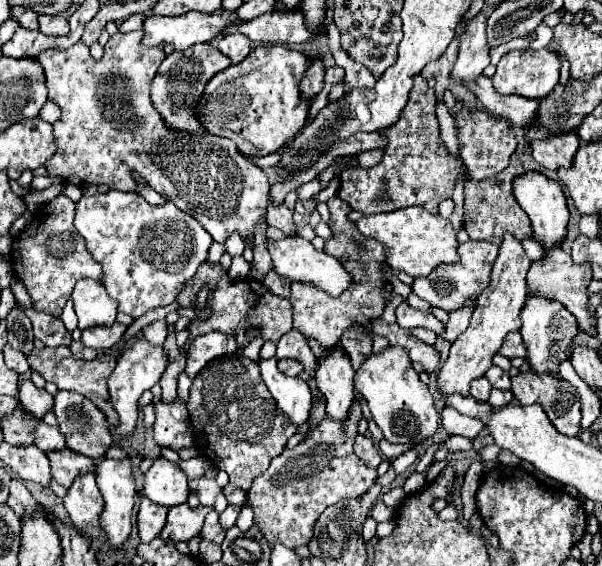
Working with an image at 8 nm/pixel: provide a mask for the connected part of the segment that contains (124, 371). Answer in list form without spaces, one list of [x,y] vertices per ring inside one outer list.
[[[139,339],[129,351],[125,351],[119,361],[117,361],[117,367],[115,371],[111,373],[109,377],[109,397],[111,397],[111,405],[113,409],[117,411],[119,415],[119,421],[117,425],[109,425],[109,433],[115,441],[121,441],[123,437],[129,437],[133,431],[135,431],[135,425],[137,425],[137,401],[141,397],[141,393],[145,389],[151,389],[159,377],[163,375],[167,367],[167,357],[163,355],[163,347],[161,345],[151,345],[147,339]]]

